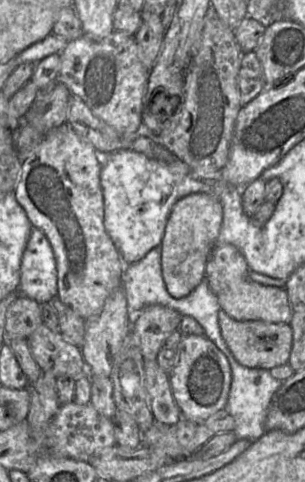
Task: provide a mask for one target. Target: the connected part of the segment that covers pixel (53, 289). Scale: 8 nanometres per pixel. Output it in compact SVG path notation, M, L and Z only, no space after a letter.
M32 227L24 250L18 291L39 304L57 296L57 268L52 246L45 234Z

